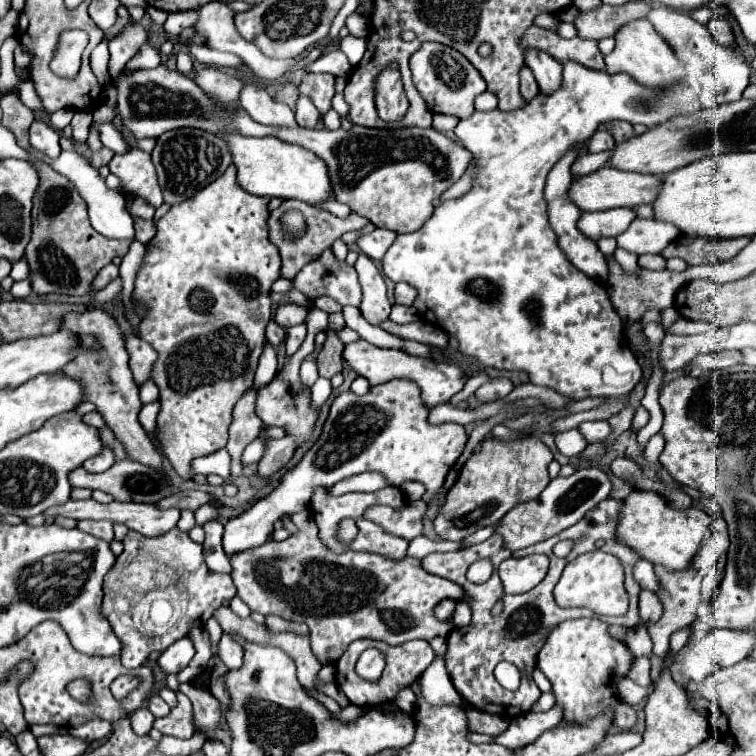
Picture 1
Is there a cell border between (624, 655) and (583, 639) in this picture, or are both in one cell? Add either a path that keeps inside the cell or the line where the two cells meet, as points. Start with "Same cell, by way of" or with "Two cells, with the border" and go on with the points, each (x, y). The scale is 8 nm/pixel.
Same cell, by way of (608, 643)

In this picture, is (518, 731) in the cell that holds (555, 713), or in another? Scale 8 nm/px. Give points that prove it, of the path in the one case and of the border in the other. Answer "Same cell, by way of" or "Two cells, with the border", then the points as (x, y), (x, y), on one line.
Same cell, by way of (531, 729)

